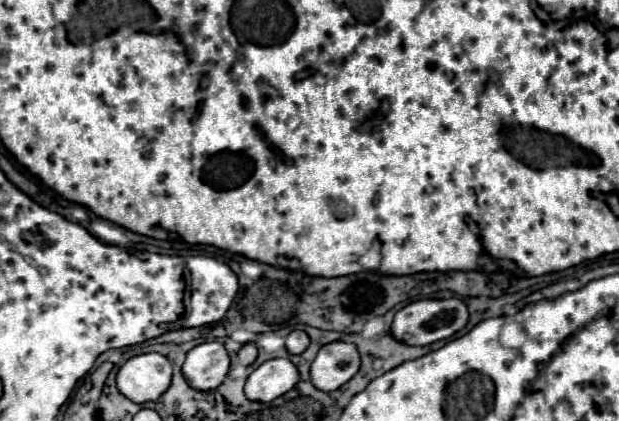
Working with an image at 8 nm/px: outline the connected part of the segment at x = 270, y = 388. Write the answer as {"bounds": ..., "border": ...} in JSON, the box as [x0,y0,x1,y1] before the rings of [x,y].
{"bounds":[244,358,298,402],"border":[[[274,358],[260,364],[246,380],[244,394],[254,402],[272,402],[286,394],[298,382],[296,366],[286,358]]]}

